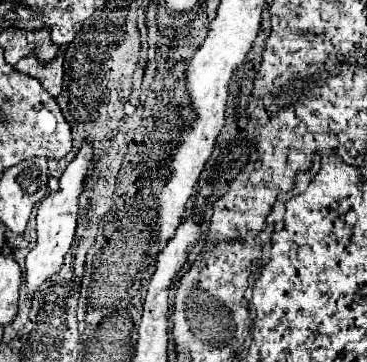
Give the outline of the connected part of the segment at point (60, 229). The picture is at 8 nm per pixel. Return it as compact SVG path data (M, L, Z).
M84 145L80 149L76 159L62 173L60 191L50 193L38 207L38 215L36 215L38 239L36 239L34 249L26 255L24 285L26 285L28 295L34 295L38 291L38 287L60 269L62 259L74 241L74 229L76 229L76 217L78 217L78 197L82 193L82 177L86 175L86 147L88 145Z

